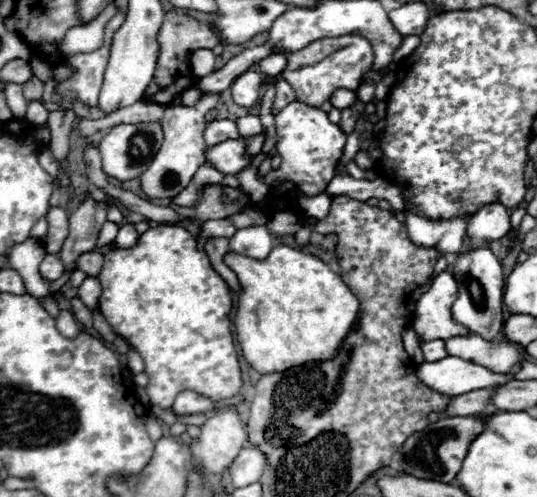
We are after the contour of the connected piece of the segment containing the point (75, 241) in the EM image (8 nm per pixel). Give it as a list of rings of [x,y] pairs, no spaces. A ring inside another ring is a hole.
[[[92,199],[82,201],[80,207],[70,215],[70,235],[60,251],[60,259],[64,261],[68,273],[76,269],[76,259],[82,253],[96,249],[96,239],[104,221],[106,203],[96,203]]]

